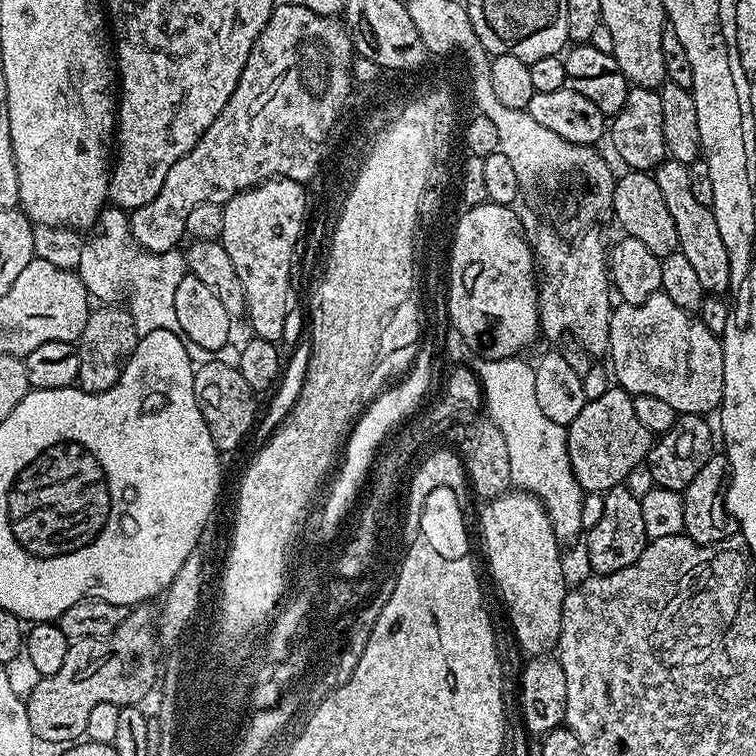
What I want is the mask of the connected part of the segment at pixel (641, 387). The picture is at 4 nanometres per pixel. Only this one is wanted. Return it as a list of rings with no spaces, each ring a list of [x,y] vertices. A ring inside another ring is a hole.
[[[662,291],[655,292],[641,304],[620,302],[613,307],[608,323],[607,355],[612,356],[610,372],[615,383],[633,396],[650,394],[653,398],[662,398],[662,402],[674,406],[676,413],[685,416],[715,413],[719,409],[724,393],[724,346],[721,337],[710,334],[710,330],[702,326],[699,315],[682,310],[682,306],[670,302]]]

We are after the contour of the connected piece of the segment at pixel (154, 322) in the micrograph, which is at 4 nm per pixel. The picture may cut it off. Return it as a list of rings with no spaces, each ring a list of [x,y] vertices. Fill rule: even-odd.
[[[105,206],[83,239],[81,257],[75,272],[87,288],[89,297],[110,304],[128,295],[126,306],[134,318],[137,337],[153,330],[170,330],[182,334],[175,313],[175,293],[182,278],[188,274],[187,255],[178,248],[164,252],[148,252],[135,243],[129,225],[120,218],[123,209]]]

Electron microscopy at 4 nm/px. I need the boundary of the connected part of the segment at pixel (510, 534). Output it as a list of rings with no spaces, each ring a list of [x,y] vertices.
[[[507,491],[496,499],[487,501],[480,512],[480,540],[484,543],[484,556],[488,559],[488,572],[504,599],[512,632],[529,657],[535,658],[551,653],[559,645],[562,630],[562,606],[570,587],[564,581],[564,564],[560,561],[561,541],[556,539],[550,518],[542,502],[529,492]]]

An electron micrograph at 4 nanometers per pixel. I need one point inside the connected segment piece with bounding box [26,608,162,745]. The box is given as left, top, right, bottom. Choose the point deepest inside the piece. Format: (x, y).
(120, 668)

